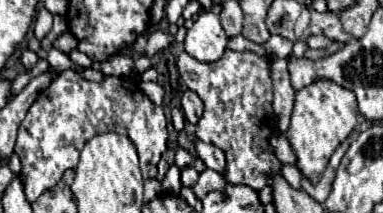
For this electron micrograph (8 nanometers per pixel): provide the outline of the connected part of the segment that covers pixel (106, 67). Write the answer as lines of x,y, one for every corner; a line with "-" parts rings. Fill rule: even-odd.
115,55
115,57
109,57
105,61
93,61
91,69
97,69
105,75
127,75
131,77
133,73
133,57
125,57
125,55

